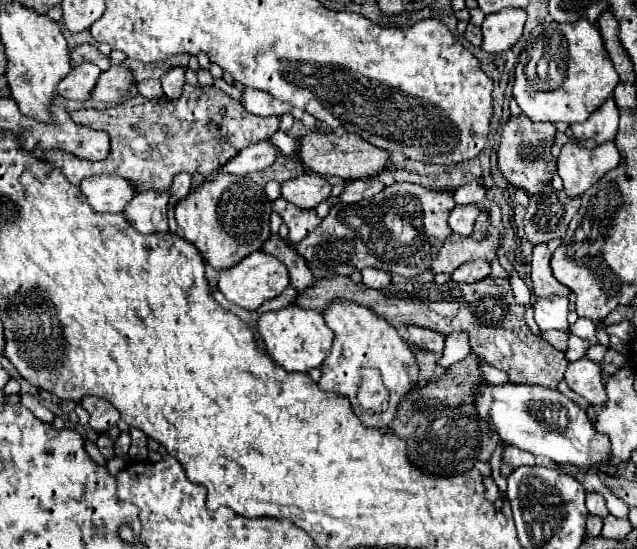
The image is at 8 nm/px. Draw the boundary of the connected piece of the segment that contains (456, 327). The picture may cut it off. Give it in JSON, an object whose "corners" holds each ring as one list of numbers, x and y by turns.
{"corners":[[332,275,316,279,314,285,300,291,294,305,302,309,322,311,334,299,348,299,358,305,372,309,376,315,384,317,392,327,400,329,404,325,418,325,432,329,440,335,450,333,470,333,470,349,478,357,486,359,496,369,502,369,514,383,536,383,542,387,556,389,564,379,566,357,562,351,554,349,540,335,534,335,524,321,524,307,516,303,508,279,486,277,472,285,468,283,392,283,386,289,370,289,362,283,354,283,350,277]]}

